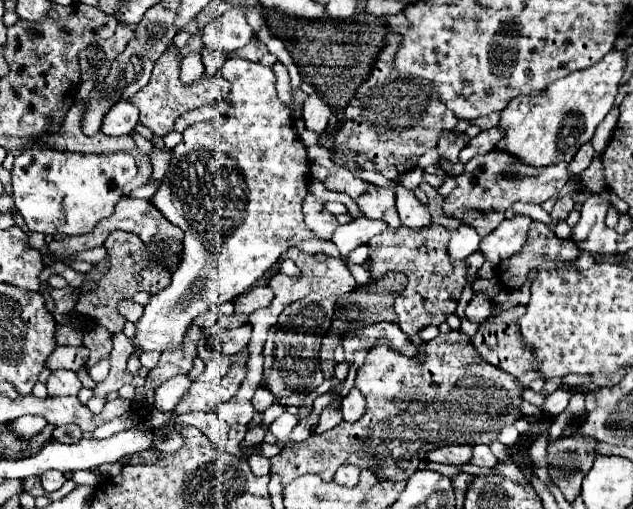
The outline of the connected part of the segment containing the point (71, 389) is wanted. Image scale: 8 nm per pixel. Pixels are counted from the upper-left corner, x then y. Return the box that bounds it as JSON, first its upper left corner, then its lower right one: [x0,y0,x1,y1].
[46,371,82,397]

